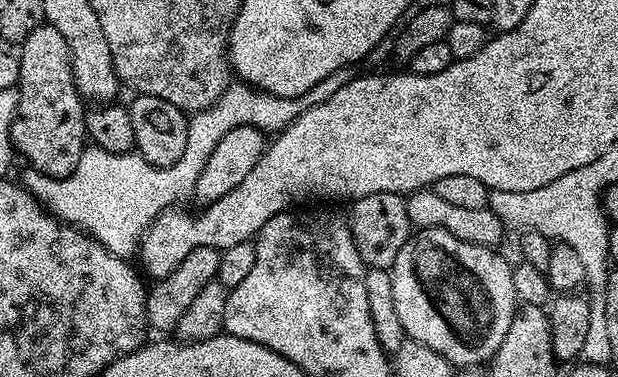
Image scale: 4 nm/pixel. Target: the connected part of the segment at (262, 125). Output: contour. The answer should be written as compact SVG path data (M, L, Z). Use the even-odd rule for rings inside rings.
M359 63L344 65L298 97L278 97L239 80L233 81L214 105L189 117L185 151L177 163L166 169L150 165L141 154L135 152L115 154L89 145L82 152L74 172L66 177L52 178L29 169L22 182L49 214L67 225L75 226L77 230L90 235L102 248L126 260L137 253L141 236L162 211L175 207L181 203L178 201L193 195L194 185L206 161L210 160L210 153L230 128L252 126L265 134L280 133L302 112L325 103L343 85L360 77L361 73Z

